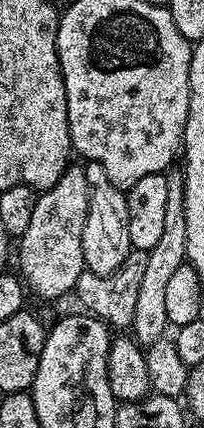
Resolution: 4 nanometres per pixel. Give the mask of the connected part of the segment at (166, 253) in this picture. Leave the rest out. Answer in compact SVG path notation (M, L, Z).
M170 171L167 175L167 211L165 213L163 234L159 238L159 242L155 242L155 246L149 252L147 258L147 270L143 274L143 282L139 286L139 295L135 301L135 318L133 319L132 335L138 344L142 346L151 346L156 340L162 339L166 335L165 328L170 327L167 318L165 291L167 290L167 282L175 274L175 270L179 270L181 264L186 263L185 251L187 250L187 218L183 218L183 176L180 171Z

